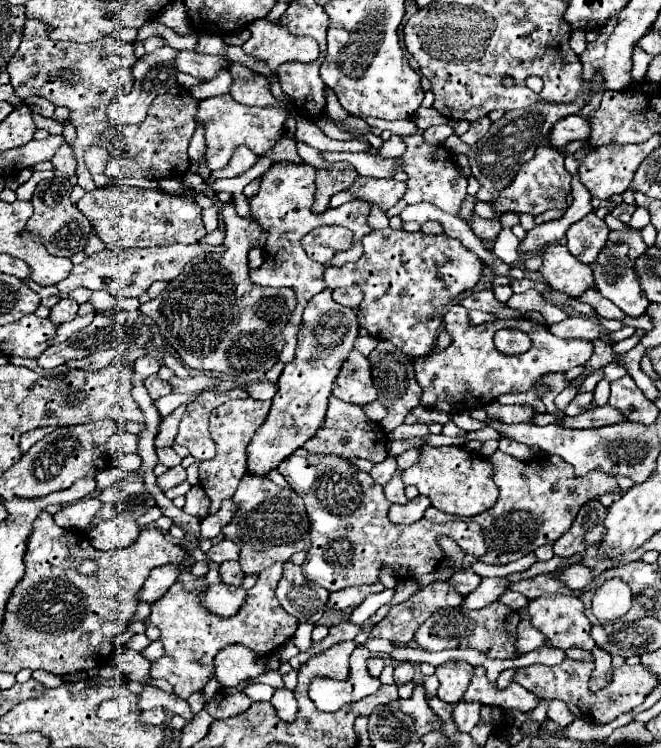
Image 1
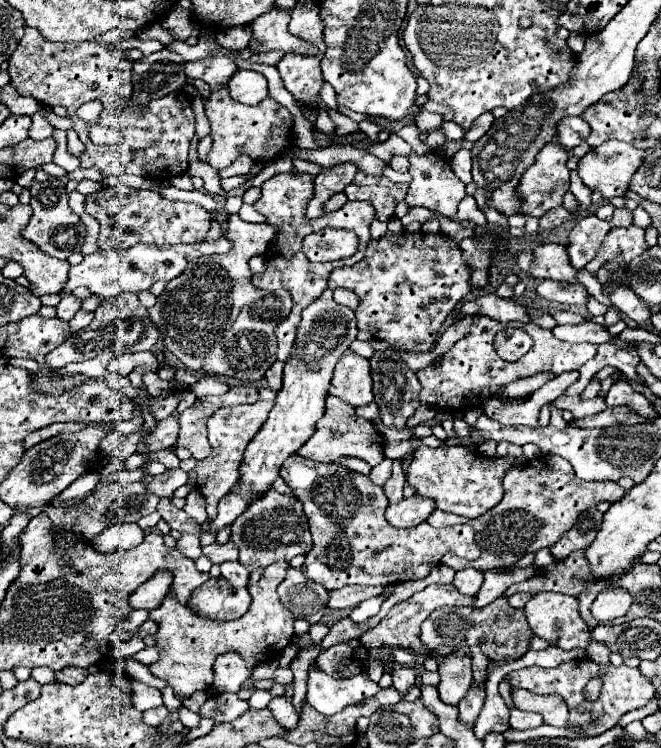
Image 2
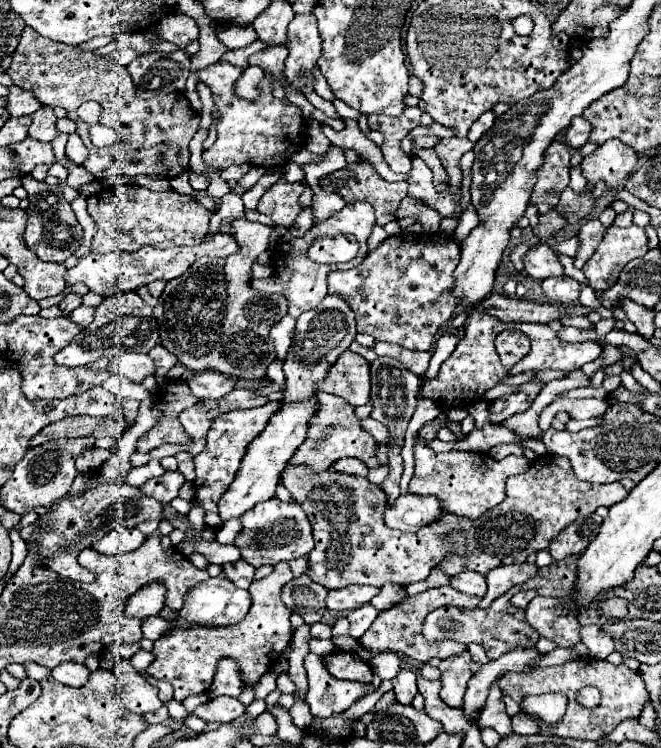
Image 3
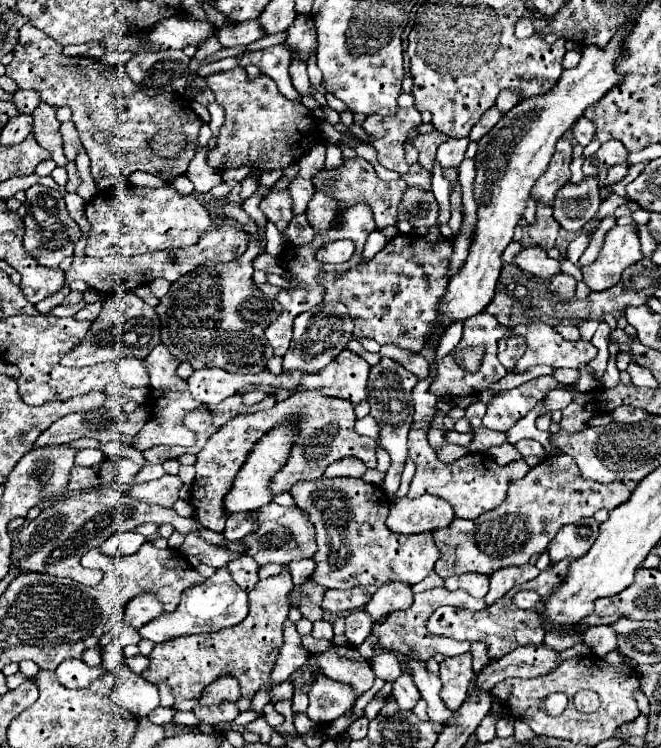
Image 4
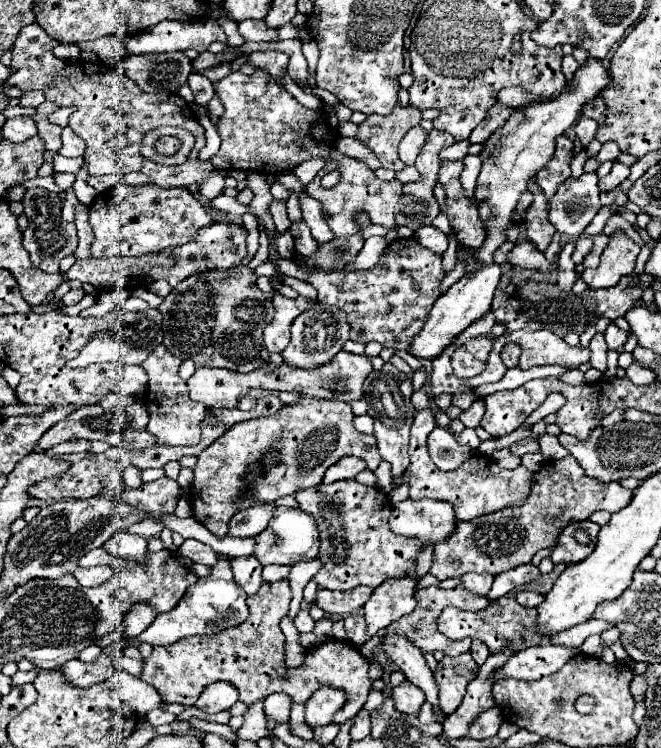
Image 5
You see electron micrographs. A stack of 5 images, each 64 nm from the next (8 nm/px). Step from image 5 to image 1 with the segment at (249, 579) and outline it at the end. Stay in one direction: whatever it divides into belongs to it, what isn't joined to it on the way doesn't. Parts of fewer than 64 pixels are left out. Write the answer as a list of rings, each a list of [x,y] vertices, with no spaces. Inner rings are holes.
[[[224,562],[224,564],[220,564],[220,578],[226,584],[240,586],[240,582],[244,578],[244,572],[242,572],[242,568],[240,568],[238,562]]]

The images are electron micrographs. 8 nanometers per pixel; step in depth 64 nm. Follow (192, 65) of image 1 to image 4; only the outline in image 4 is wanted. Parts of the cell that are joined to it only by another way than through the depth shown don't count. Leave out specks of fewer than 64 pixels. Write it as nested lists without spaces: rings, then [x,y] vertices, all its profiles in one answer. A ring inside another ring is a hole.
[[[244,68],[226,72],[214,72],[204,78],[212,88],[216,102],[224,108],[226,120],[220,128],[218,146],[206,154],[206,164],[214,170],[228,170],[250,166],[254,170],[278,170],[286,168],[304,154],[320,138],[320,122],[300,102],[284,98],[274,80],[260,74],[254,82],[246,78]],[[306,140],[306,146],[304,146]]]

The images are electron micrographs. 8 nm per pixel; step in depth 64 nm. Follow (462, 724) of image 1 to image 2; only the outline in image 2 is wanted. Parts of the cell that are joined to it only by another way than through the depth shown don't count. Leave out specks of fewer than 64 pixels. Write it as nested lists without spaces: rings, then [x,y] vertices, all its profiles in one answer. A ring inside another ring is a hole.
[[[470,688],[468,694],[466,694],[466,696],[460,700],[460,704],[458,704],[458,710],[460,710],[458,720],[464,722],[466,726],[468,726],[468,724],[474,726],[478,714],[480,714],[480,710],[482,710],[484,696],[486,696],[486,694],[484,694],[484,688]]]

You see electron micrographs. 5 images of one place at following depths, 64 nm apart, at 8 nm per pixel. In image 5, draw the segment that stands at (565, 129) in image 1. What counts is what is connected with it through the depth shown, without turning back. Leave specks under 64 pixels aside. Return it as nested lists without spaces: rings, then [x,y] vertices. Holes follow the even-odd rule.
[[[580,116],[580,118],[578,118],[578,122],[576,122],[576,126],[574,126],[574,132],[576,132],[576,136],[580,138],[580,142],[582,142],[584,148],[594,140],[596,128],[598,128],[598,126],[596,126],[594,120],[590,120],[590,118],[586,118],[586,116]]]

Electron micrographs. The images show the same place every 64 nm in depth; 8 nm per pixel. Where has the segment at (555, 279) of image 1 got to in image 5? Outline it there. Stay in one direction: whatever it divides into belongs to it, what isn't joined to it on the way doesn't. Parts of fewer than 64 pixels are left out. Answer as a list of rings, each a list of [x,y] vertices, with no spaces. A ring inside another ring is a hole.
[[[518,242],[516,248],[508,254],[508,262],[522,266],[526,270],[534,270],[534,272],[542,272],[542,274],[550,274],[554,264],[546,260],[544,252],[540,252],[532,242]]]

